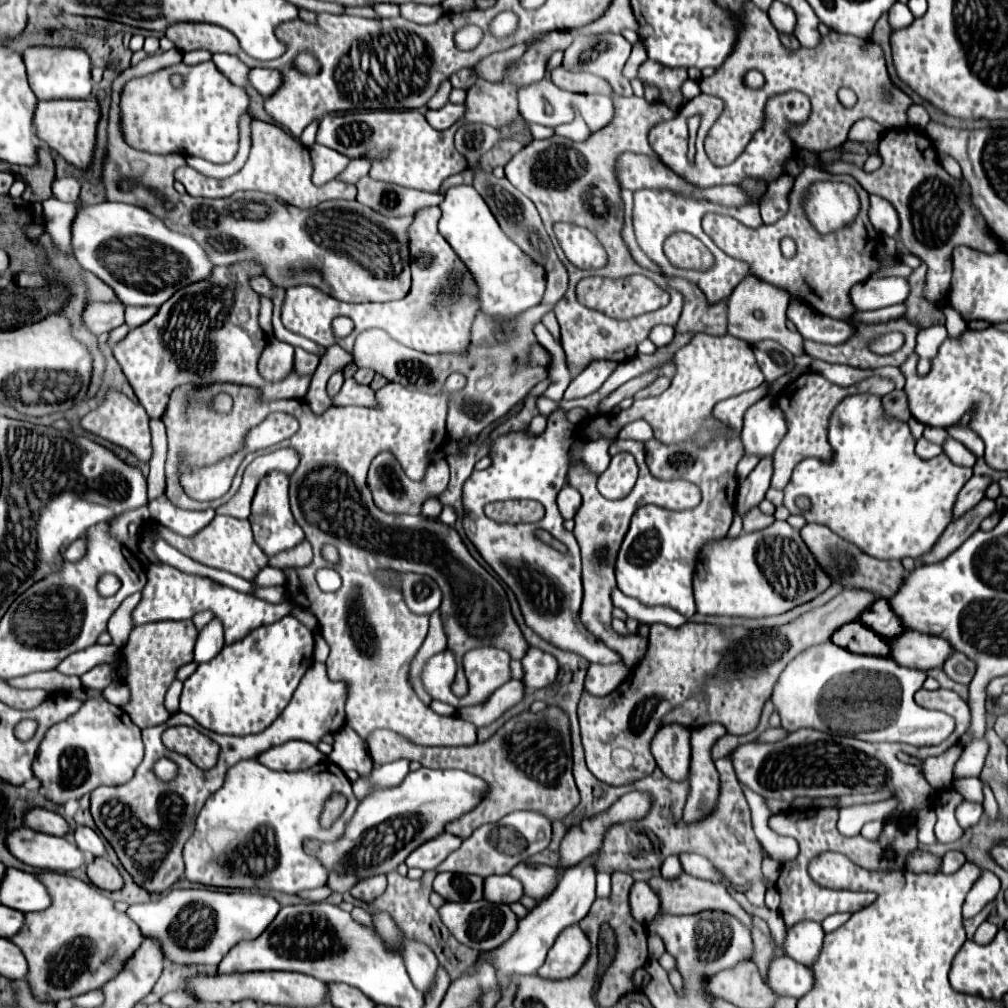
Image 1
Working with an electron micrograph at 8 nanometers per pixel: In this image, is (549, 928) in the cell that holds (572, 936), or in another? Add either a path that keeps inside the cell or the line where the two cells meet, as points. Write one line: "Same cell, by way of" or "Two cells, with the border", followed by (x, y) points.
Two cells, with the border (539, 967), (545, 963), (547, 953), (553, 946), (553, 943), (555, 943), (555, 939), (561, 934), (561, 931), (564, 931), (567, 927), (579, 924)

